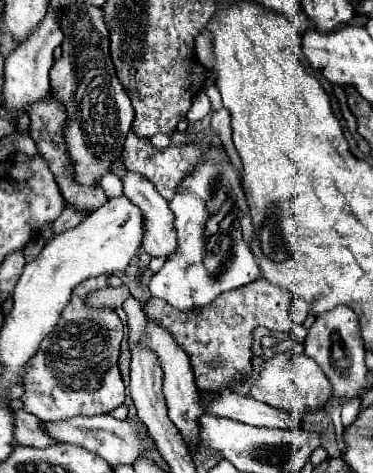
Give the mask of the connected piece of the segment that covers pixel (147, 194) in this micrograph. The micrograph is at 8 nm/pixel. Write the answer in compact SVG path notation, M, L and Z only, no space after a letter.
M128 172L122 182L124 182L124 196L132 204L142 206L144 224L146 224L144 250L150 256L160 256L168 260L178 248L176 230L174 230L174 214L170 212L168 202L140 174Z

